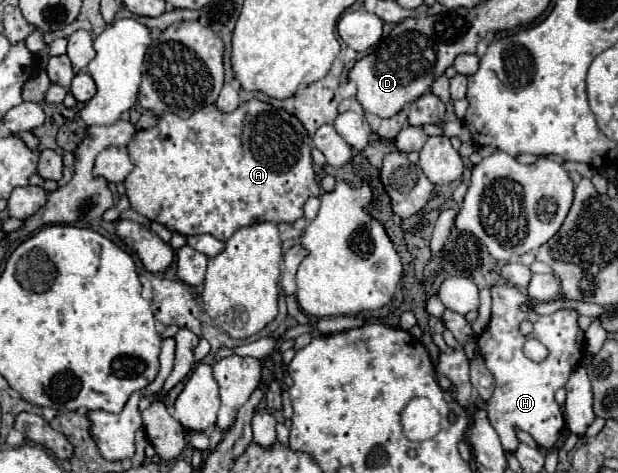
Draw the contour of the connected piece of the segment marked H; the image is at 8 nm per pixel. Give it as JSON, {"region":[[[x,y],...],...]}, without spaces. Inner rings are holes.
{"region":[[[495,286],[491,288],[493,296],[493,314],[487,330],[479,336],[477,344],[481,350],[481,356],[489,368],[489,372],[495,378],[495,392],[491,400],[487,402],[487,414],[491,420],[491,426],[501,438],[501,444],[507,452],[515,452],[519,446],[515,430],[529,432],[543,448],[555,446],[559,440],[559,434],[565,426],[563,412],[559,404],[555,402],[555,392],[565,386],[571,368],[581,360],[583,354],[583,332],[577,324],[577,312],[575,310],[557,310],[549,316],[539,316],[535,312],[523,312],[519,306],[527,300],[527,296],[515,288],[515,286]],[[523,320],[533,322],[533,338],[541,340],[549,348],[549,356],[545,362],[533,362],[525,358],[523,344],[527,336],[519,332],[519,324]]]}

